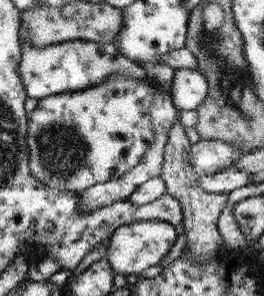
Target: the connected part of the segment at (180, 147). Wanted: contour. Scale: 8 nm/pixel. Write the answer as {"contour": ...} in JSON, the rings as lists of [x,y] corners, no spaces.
{"contour":[[[175,108],[175,123],[172,125],[164,149],[164,162],[160,174],[165,181],[166,193],[179,200],[183,214],[183,227],[187,236],[185,252],[190,255],[190,260],[196,264],[214,262],[219,247],[223,247],[223,240],[217,230],[217,218],[226,205],[229,193],[211,193],[199,187],[199,177],[195,175],[192,168],[189,152],[191,143],[183,130],[183,125],[179,123],[178,112]]]}

